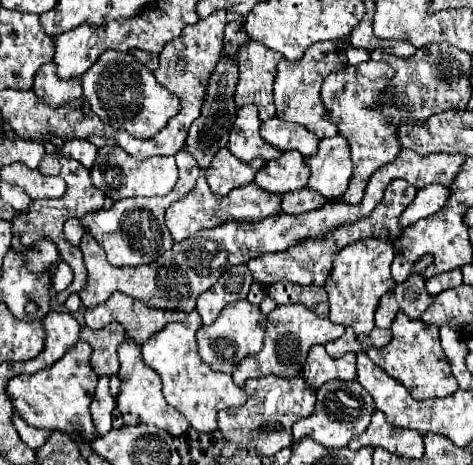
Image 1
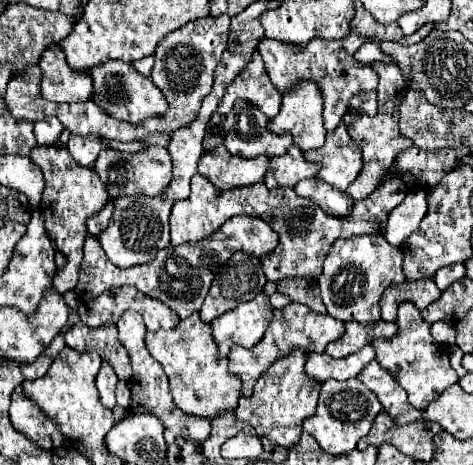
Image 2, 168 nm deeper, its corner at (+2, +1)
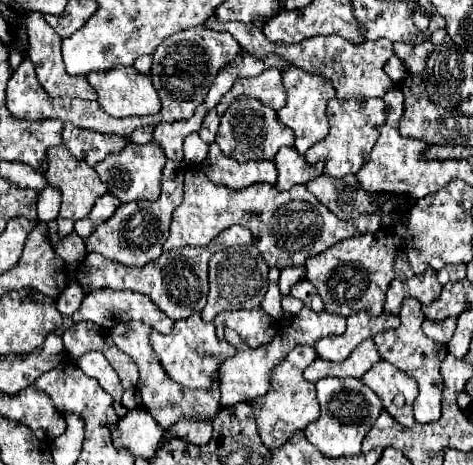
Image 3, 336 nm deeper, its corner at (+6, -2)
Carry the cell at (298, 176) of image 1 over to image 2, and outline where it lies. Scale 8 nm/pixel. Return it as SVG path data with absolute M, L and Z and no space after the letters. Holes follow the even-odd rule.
M293 144L283 156L269 162L269 172L265 174L265 184L269 188L293 188L299 180L311 178L317 168L303 158L303 152Z

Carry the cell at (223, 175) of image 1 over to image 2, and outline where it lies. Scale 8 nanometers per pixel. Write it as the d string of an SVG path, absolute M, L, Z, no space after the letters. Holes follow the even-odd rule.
M217 146L215 152L205 152L199 160L199 174L209 178L217 190L231 190L237 186L249 186L261 182L269 168L267 156L245 160L231 156L225 146Z

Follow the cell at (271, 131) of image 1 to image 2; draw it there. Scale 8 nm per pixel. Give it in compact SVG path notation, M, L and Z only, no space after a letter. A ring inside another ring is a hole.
M301 82L293 92L283 96L281 112L269 122L273 134L289 132L301 152L321 148L327 130L323 128L323 98L315 82Z

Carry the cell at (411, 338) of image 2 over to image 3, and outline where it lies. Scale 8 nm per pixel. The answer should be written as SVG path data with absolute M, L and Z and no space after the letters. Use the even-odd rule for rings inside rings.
M405 299L401 305L401 325L397 329L389 329L383 333L377 333L373 337L377 349L381 351L381 357L389 363L393 363L399 371L407 373L409 377L415 377L419 383L419 397L415 399L415 419L419 423L433 423L441 415L441 393L443 393L443 381L439 373L439 365L447 355L447 347L435 343L429 339L421 323L425 321L425 315L421 311L421 303L417 299Z

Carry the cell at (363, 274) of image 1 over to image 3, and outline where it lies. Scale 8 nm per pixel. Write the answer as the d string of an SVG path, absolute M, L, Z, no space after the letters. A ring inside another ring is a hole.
M385 229L373 235L365 233L361 237L335 243L321 255L307 259L305 267L307 267L307 281L311 281L317 287L325 303L325 311L341 317L349 317L357 311L369 311L371 315L381 315L389 283L393 279L405 281L413 277L413 269L409 267L405 255L405 241L393 231Z

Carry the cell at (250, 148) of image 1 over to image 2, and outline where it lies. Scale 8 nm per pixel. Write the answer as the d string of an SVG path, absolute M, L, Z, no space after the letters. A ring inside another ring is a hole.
M237 100L233 110L225 116L225 148L233 156L283 156L293 144L289 134L273 134L267 130L267 118L257 106Z

